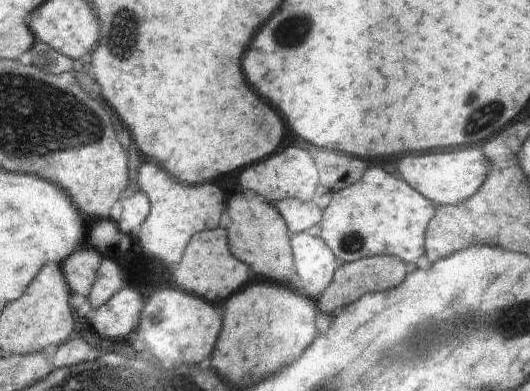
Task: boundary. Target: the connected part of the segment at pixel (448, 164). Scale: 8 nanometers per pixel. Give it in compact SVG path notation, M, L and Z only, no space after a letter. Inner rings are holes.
M453 150L453 152L429 152L429 154L405 154L397 162L397 170L405 182L411 182L419 194L431 198L435 204L459 204L474 196L485 182L487 164L481 150Z

